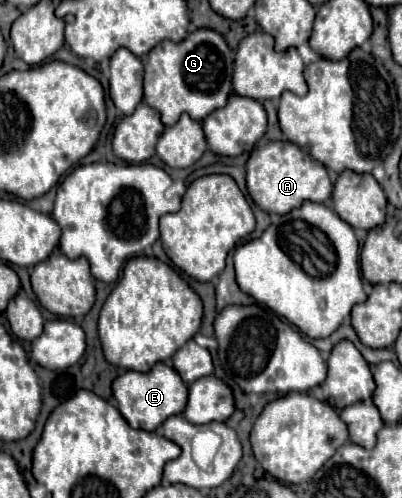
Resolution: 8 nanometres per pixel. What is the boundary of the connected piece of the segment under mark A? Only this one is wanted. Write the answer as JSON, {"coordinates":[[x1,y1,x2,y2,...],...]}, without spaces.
{"coordinates":[[288,140,268,142,250,154,246,164,246,184,252,200,262,210,274,214,288,214,290,210,302,206,304,200,326,202,332,194,332,182,326,168]]}

